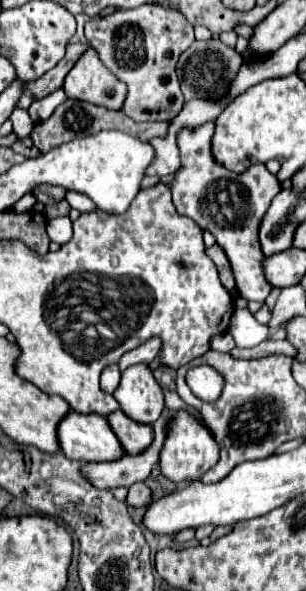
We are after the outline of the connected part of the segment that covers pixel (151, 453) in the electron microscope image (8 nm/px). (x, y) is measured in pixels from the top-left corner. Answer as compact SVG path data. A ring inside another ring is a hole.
M165 413L153 423L153 443L143 453L139 453L135 457L125 455L117 461L87 463L85 475L89 475L89 479L93 479L93 485L101 487L101 489L131 487L133 483L145 481L149 477L151 469L159 463L159 451L167 437L169 421L171 421L171 413L169 415Z

